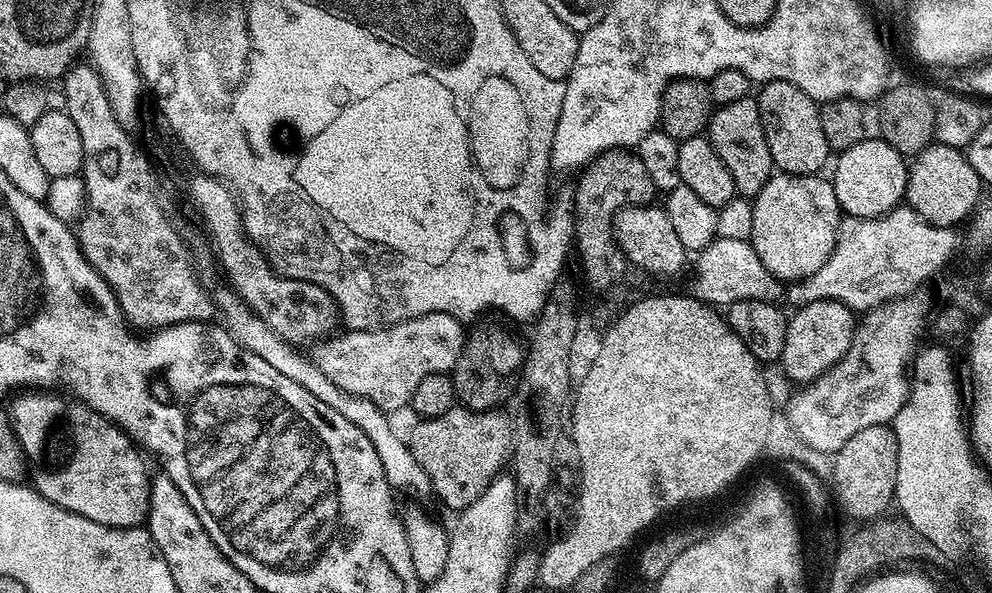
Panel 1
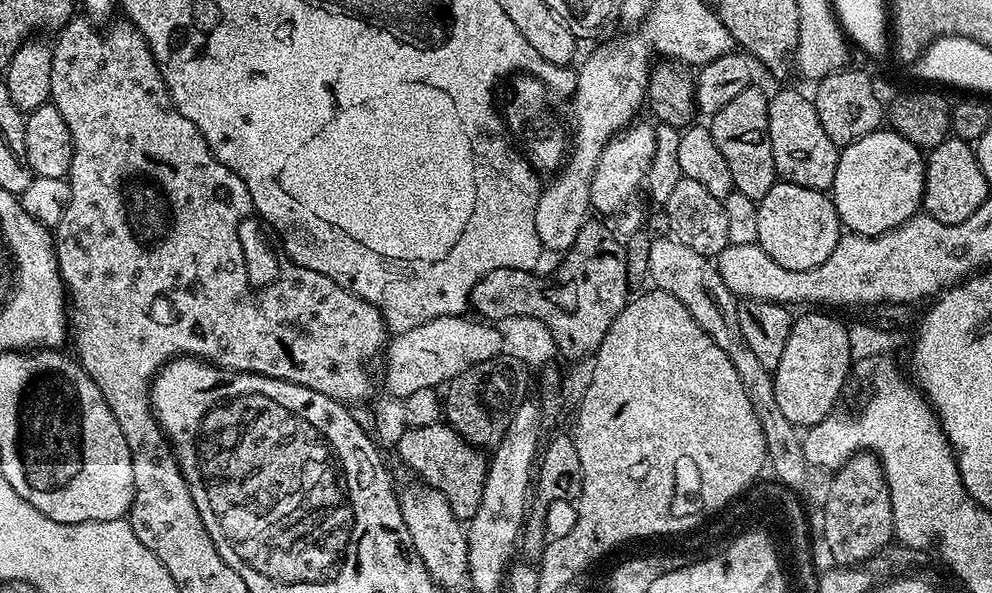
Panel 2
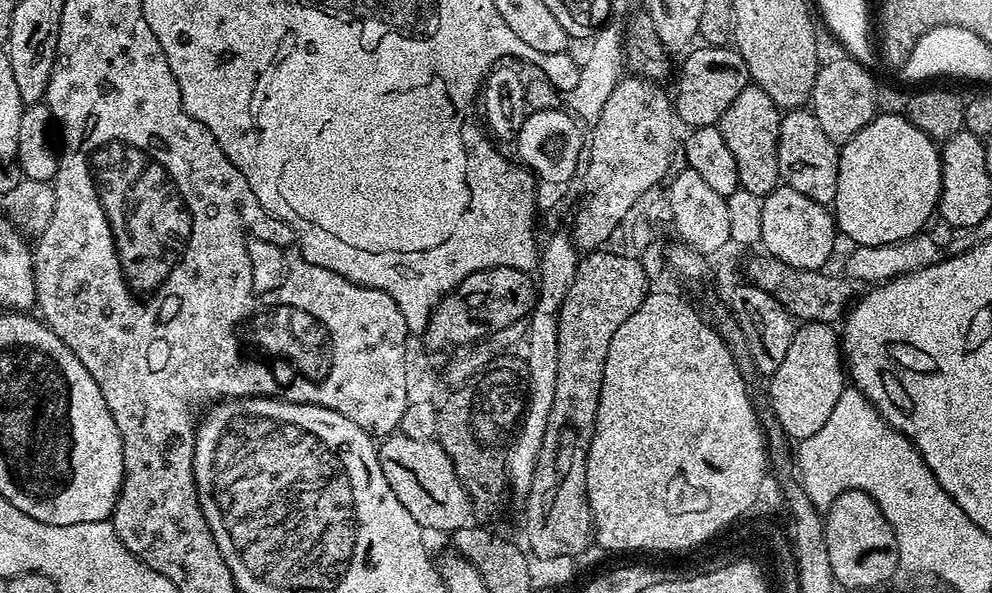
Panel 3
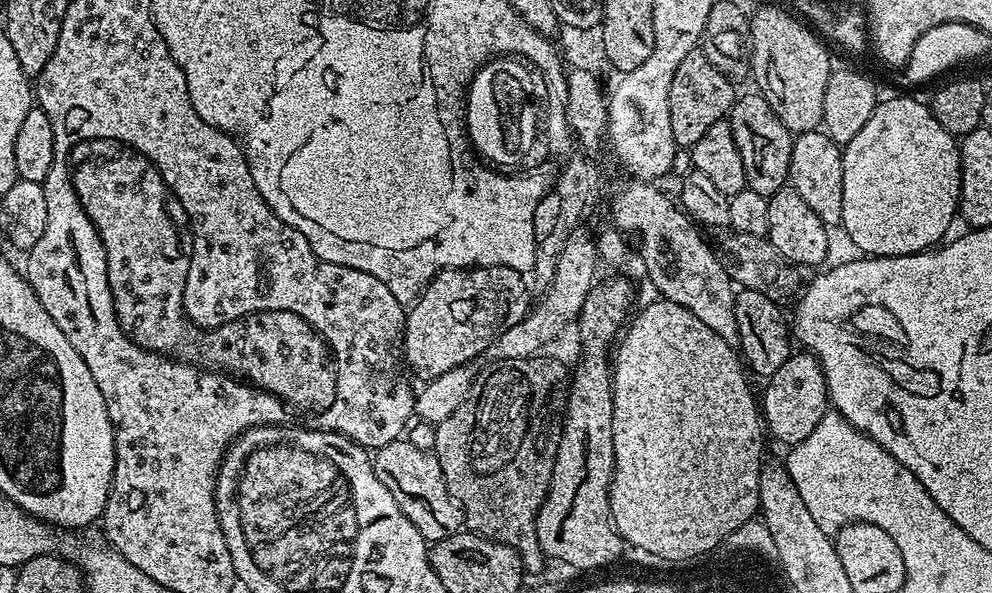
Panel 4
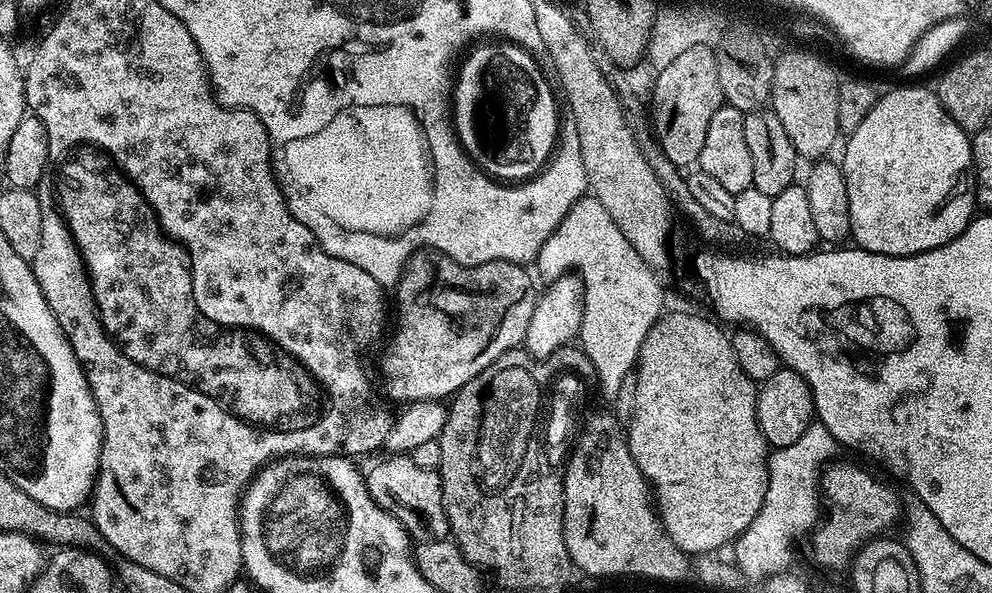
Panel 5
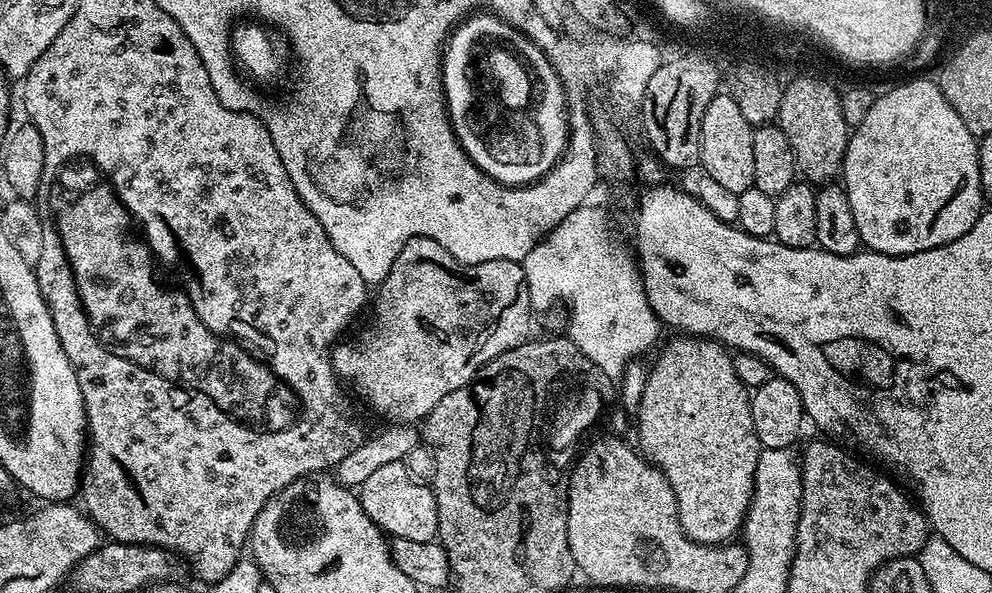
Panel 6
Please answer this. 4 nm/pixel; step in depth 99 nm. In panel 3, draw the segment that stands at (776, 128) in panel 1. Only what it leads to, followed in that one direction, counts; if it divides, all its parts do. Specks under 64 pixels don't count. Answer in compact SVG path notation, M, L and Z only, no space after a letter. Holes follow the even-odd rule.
M807 108L785 111L778 130L778 170L785 185L798 194L806 194L814 202L825 206L835 205L838 194L838 162L840 148L818 126L818 118Z

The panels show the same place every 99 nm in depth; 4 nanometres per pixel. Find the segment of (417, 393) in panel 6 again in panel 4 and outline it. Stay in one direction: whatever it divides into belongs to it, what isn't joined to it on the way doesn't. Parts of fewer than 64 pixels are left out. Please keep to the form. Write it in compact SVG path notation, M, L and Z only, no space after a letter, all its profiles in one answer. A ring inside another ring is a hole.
M490 266L489 268L446 268L438 272L436 277L424 287L424 291L416 297L407 309L404 317L403 359L424 378L441 376L446 370L454 370L463 364L471 364L483 357L485 350L496 343L503 332L510 330L528 315L530 311L530 288L525 277L506 266Z

